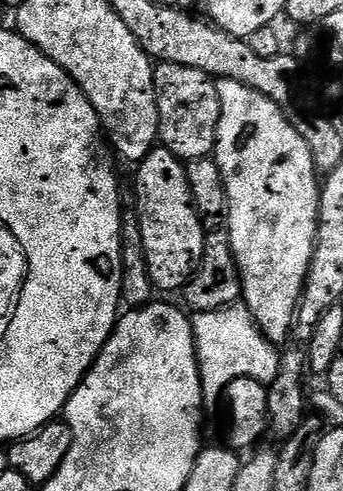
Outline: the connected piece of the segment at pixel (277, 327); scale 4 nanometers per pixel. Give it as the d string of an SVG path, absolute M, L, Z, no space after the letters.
M221 79L217 83L220 96L220 124L214 145L213 160L224 176L226 189L225 225L228 227L232 252L242 281L241 301L252 312L256 324L269 342L281 344L291 337L298 305L306 287L306 277L318 239L318 209L322 203L320 174L314 169L308 144L282 115L282 110L270 98L236 84L236 80Z

